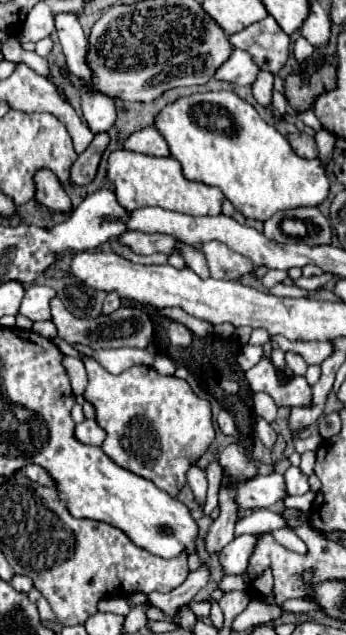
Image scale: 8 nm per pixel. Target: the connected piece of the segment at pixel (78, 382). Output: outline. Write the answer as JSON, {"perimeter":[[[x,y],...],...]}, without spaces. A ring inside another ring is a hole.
{"perimeter":[[[63,356],[63,366],[67,366],[67,374],[71,378],[71,390],[75,396],[81,396],[85,386],[87,386],[87,372],[85,366],[79,358],[73,356]]]}

